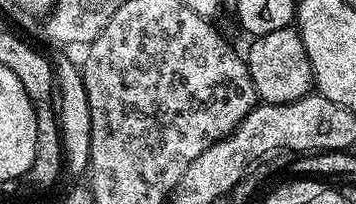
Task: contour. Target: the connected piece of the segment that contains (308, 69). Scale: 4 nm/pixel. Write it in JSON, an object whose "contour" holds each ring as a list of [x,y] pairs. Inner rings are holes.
{"contour":[[[297,27],[272,30],[272,34],[255,36],[249,42],[250,49],[244,52],[244,59],[252,76],[252,86],[256,86],[256,94],[261,103],[287,104],[301,96],[311,95],[314,71]]]}

